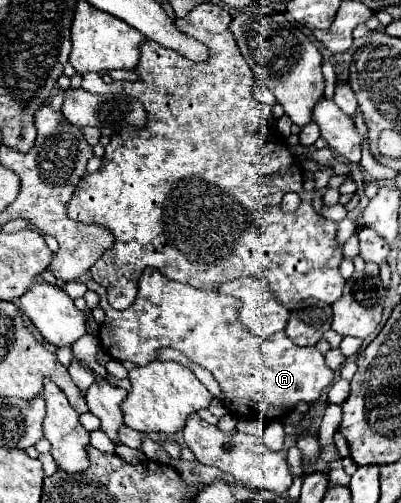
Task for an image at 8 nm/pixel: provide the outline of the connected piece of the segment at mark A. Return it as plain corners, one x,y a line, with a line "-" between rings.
155,268
143,270
135,302
121,312
109,306
101,284
89,280
87,288
99,294
99,306
107,314
99,328
99,342
111,358
145,366
155,360
159,348
177,348
193,364
207,368
215,376
225,394
223,404
237,418
251,418
251,414
267,420
283,418
299,402
317,402
321,392
333,384
335,374
325,366
323,354
315,346
295,346
283,332
271,336
249,334
239,320
241,306
237,298
177,284

